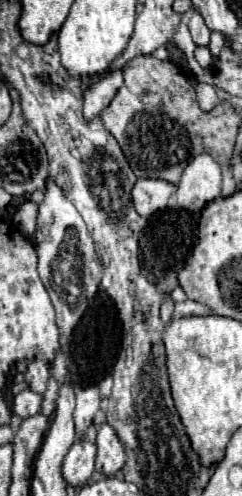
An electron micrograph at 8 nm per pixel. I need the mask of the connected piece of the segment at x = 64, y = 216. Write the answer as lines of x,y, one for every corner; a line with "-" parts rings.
48,178
44,200
38,204
38,232
34,248
38,252
38,274
46,286
46,292
50,294
56,310
56,326
60,330
60,348
54,362
50,362
50,374
56,378
56,382
64,382
70,372
70,334
74,334
74,326
78,326
90,300
98,292
102,264
98,262
94,242
82,216
52,178

